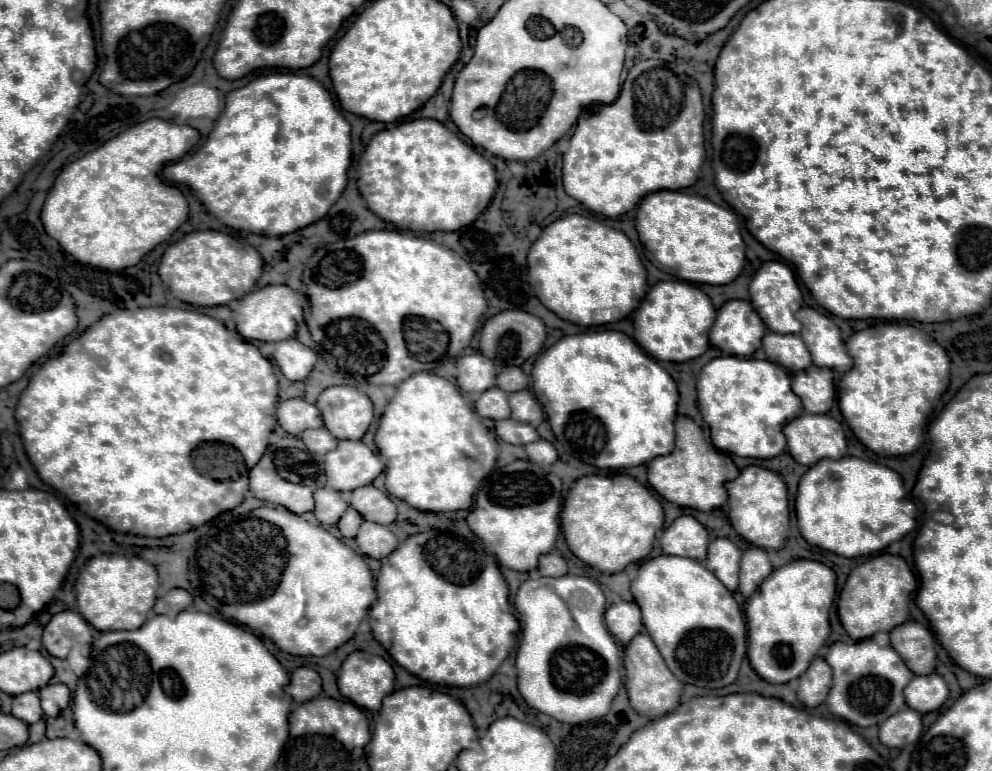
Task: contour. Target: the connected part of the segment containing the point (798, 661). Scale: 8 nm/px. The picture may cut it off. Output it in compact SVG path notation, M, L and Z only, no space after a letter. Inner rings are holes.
M794 559L772 571L764 585L748 599L748 659L768 683L788 683L808 669L830 637L830 611L836 597L836 575L830 567L810 559Z

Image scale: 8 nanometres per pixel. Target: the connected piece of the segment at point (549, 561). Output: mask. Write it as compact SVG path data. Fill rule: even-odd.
M556 551L540 557L540 565L538 565L538 573L540 575L548 575L548 577L560 577L568 573L566 561L562 559L562 555L558 555Z

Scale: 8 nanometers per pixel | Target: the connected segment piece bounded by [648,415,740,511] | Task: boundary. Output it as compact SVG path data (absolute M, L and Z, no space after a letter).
M678 415L676 423L676 447L670 455L660 455L648 465L648 483L670 503L690 507L698 511L712 511L726 503L728 495L724 483L734 479L740 471L728 453L720 453L712 443L704 439L702 427L690 417Z

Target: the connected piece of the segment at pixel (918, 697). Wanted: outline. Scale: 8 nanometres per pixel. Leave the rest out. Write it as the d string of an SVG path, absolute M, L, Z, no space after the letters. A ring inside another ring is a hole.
M938 673L914 677L904 689L906 705L918 713L930 713L944 705L948 699L948 685Z

